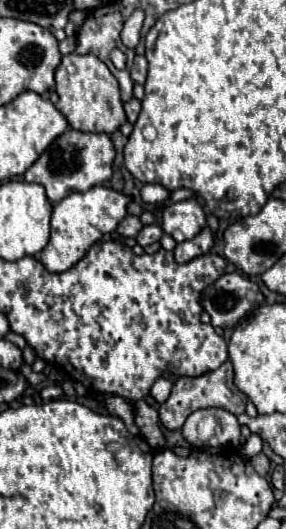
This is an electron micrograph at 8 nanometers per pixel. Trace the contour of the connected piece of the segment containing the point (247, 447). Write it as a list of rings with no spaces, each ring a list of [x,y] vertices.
[[[251,435],[251,437],[243,443],[241,453],[243,453],[245,457],[253,457],[253,455],[261,453],[261,449],[263,449],[263,439],[261,439],[259,435]]]

